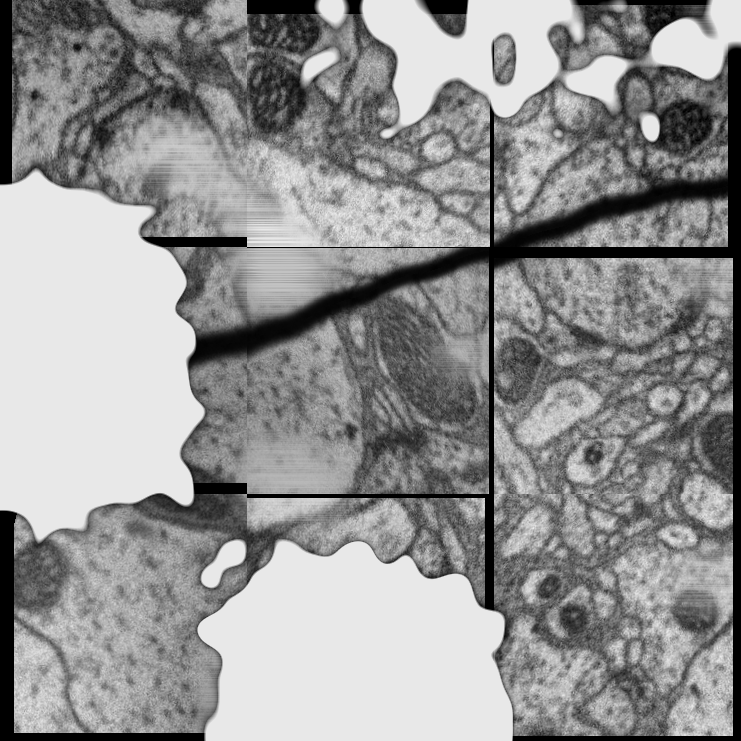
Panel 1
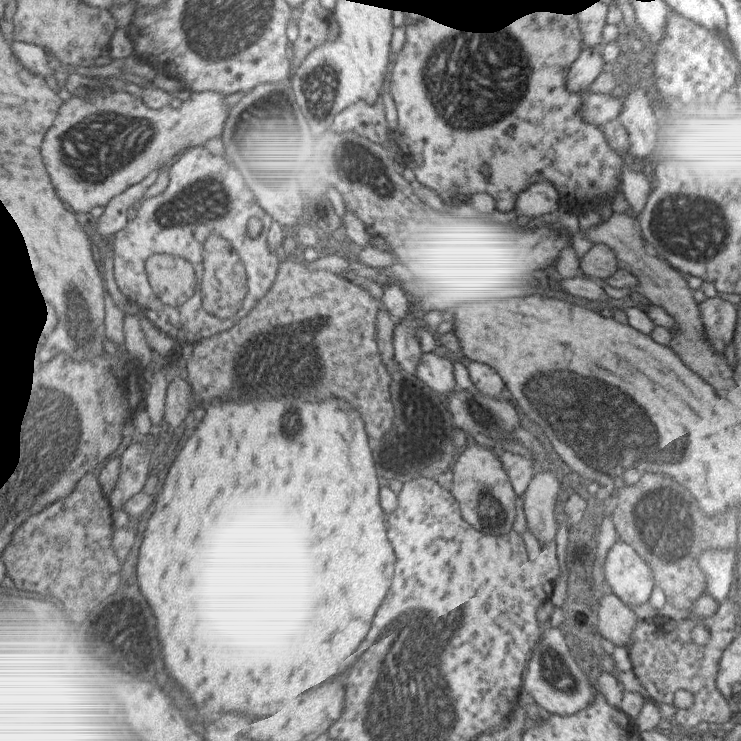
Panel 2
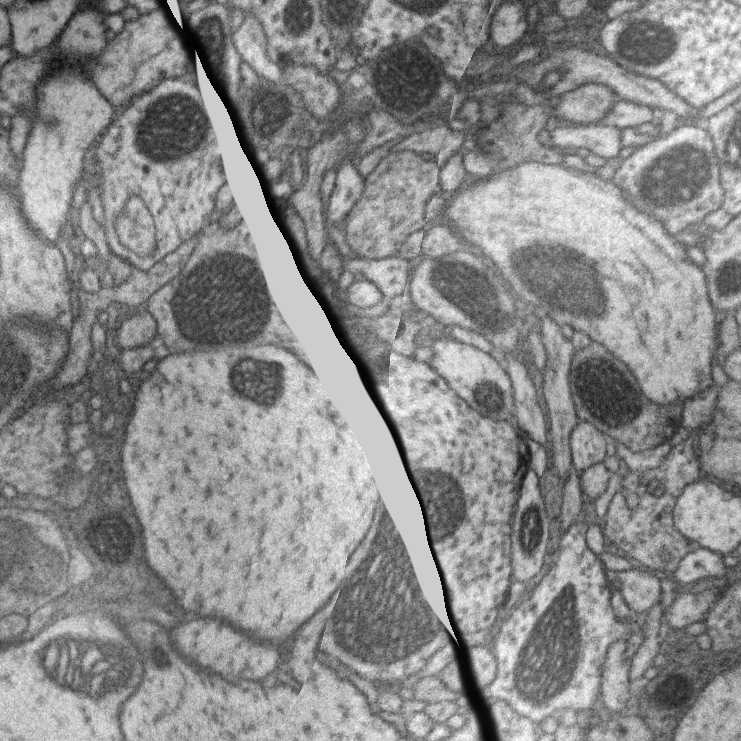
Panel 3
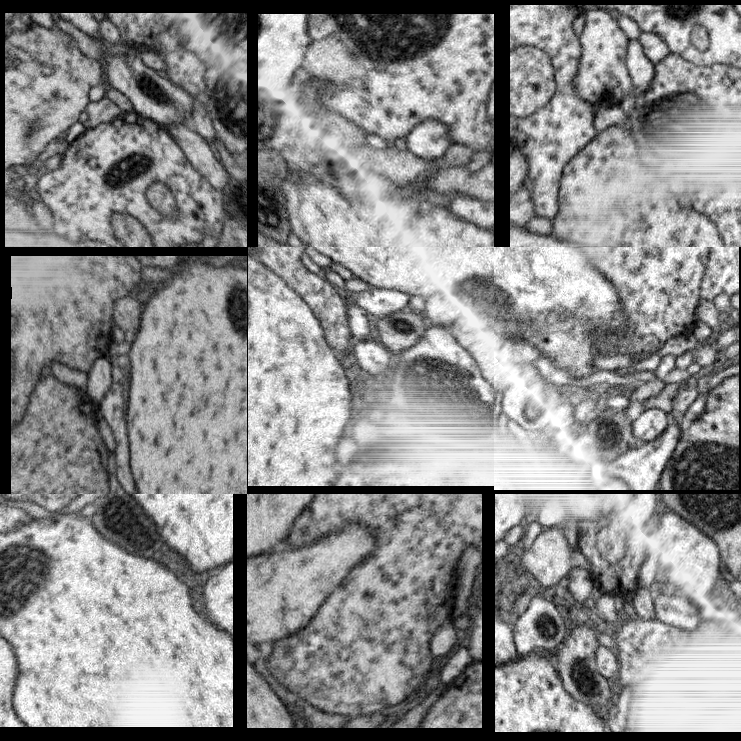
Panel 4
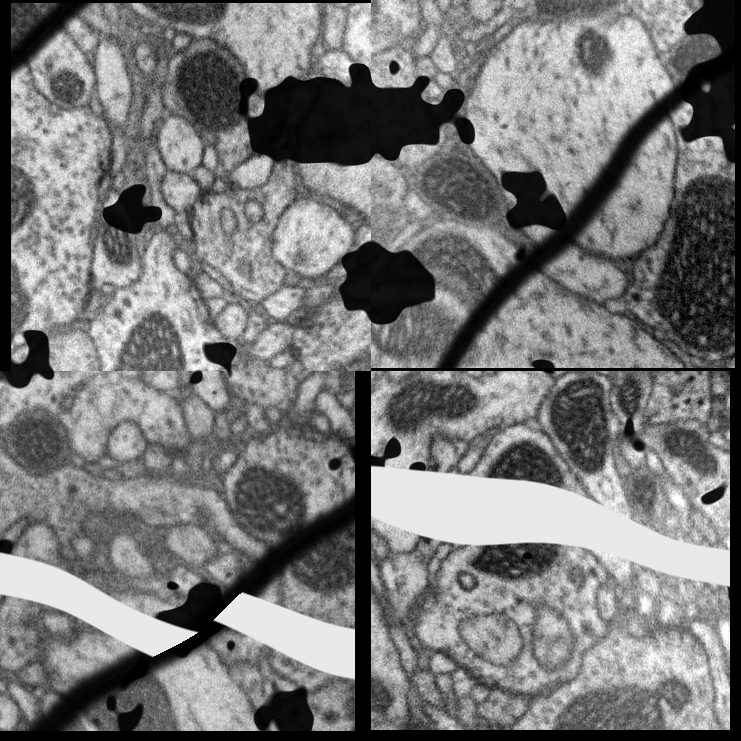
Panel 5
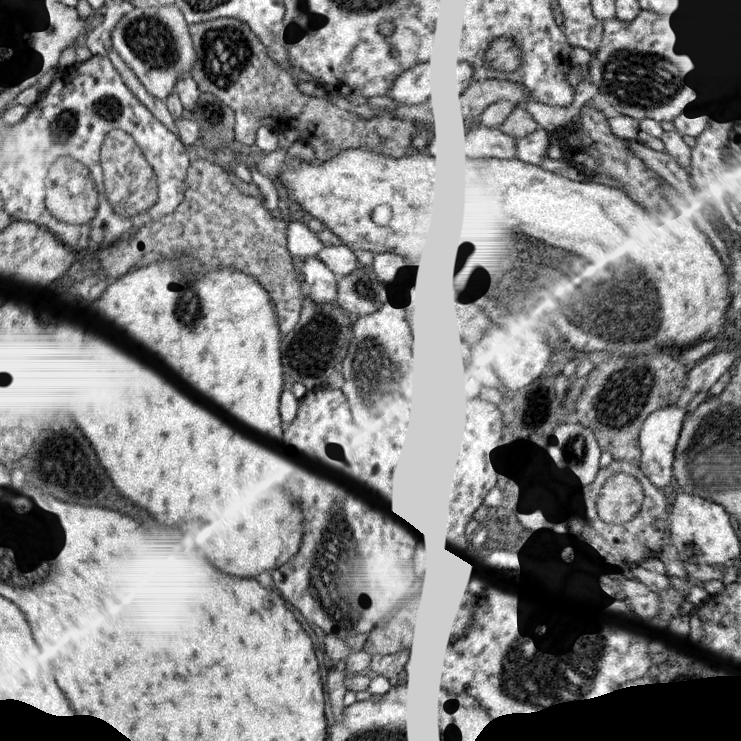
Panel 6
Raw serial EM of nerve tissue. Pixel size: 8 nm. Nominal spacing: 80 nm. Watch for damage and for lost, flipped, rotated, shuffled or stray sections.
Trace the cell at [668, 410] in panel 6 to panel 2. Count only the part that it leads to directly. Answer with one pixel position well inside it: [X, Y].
[719, 569]

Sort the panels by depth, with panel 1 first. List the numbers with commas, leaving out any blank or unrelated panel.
1, 4, 6, 2, 5, 3

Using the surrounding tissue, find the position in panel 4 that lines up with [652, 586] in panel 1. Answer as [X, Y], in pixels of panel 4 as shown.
[647, 656]

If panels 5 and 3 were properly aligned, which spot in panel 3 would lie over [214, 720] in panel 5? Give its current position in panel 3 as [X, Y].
[653, 272]

